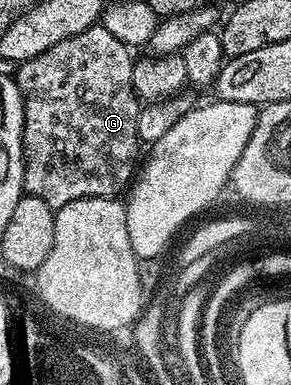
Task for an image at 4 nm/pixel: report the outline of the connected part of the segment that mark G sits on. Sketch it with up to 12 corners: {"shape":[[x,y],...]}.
{"shape":[[99,23],[17,66],[22,187],[57,211],[136,173],[135,58]]}

